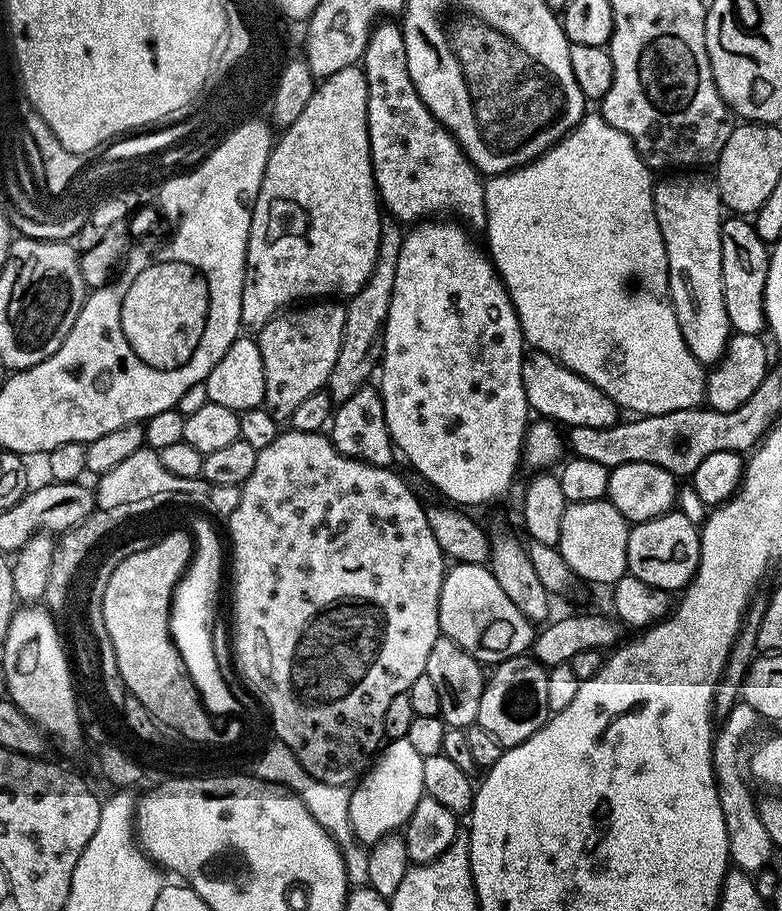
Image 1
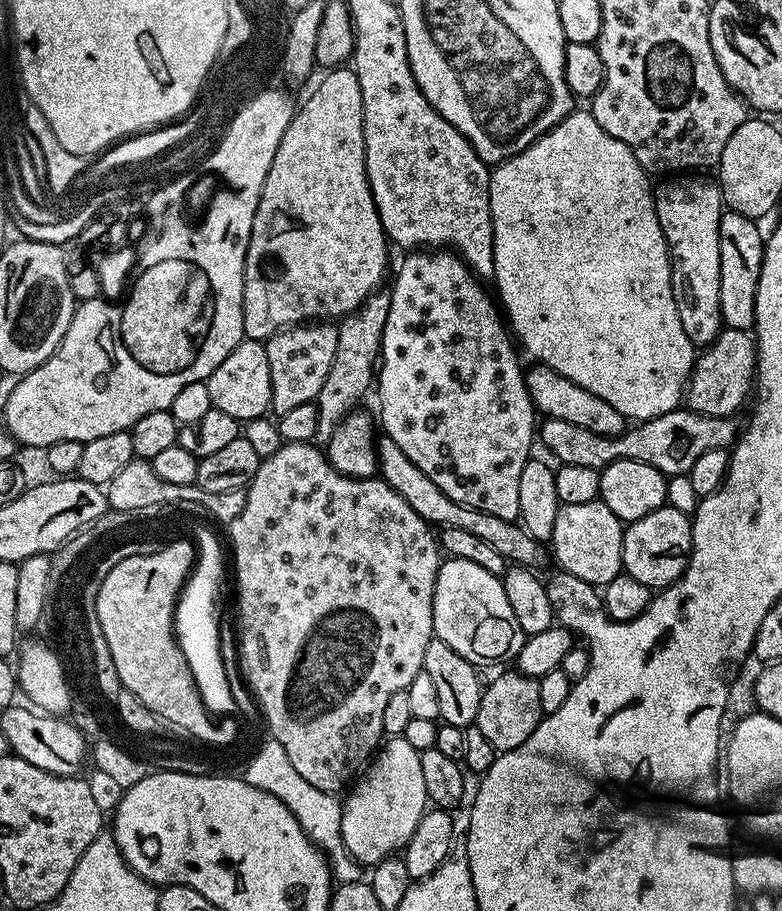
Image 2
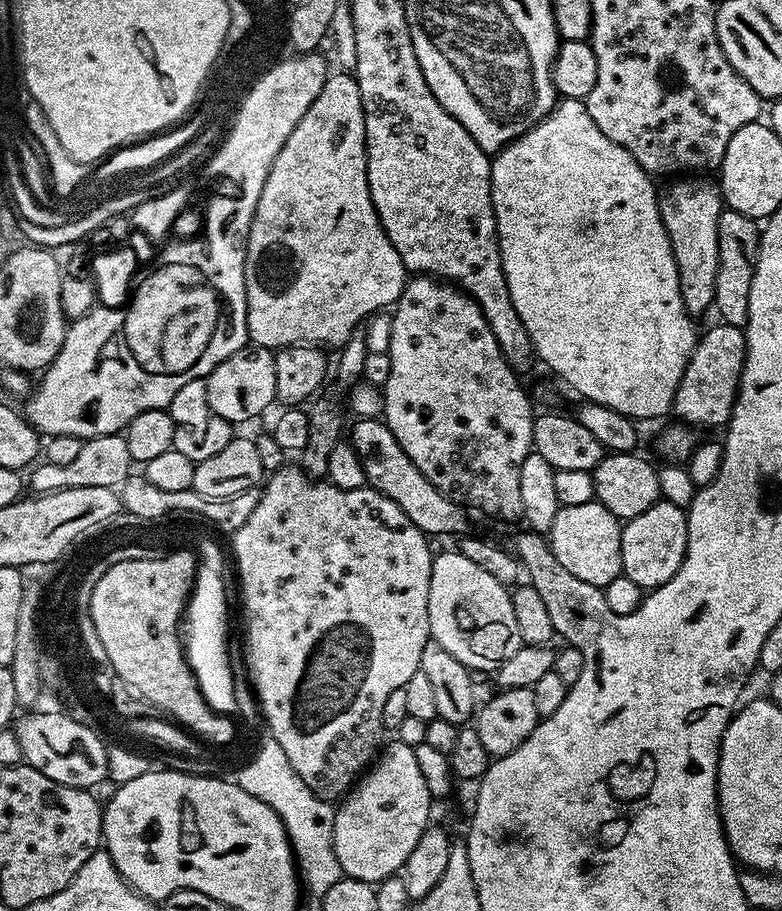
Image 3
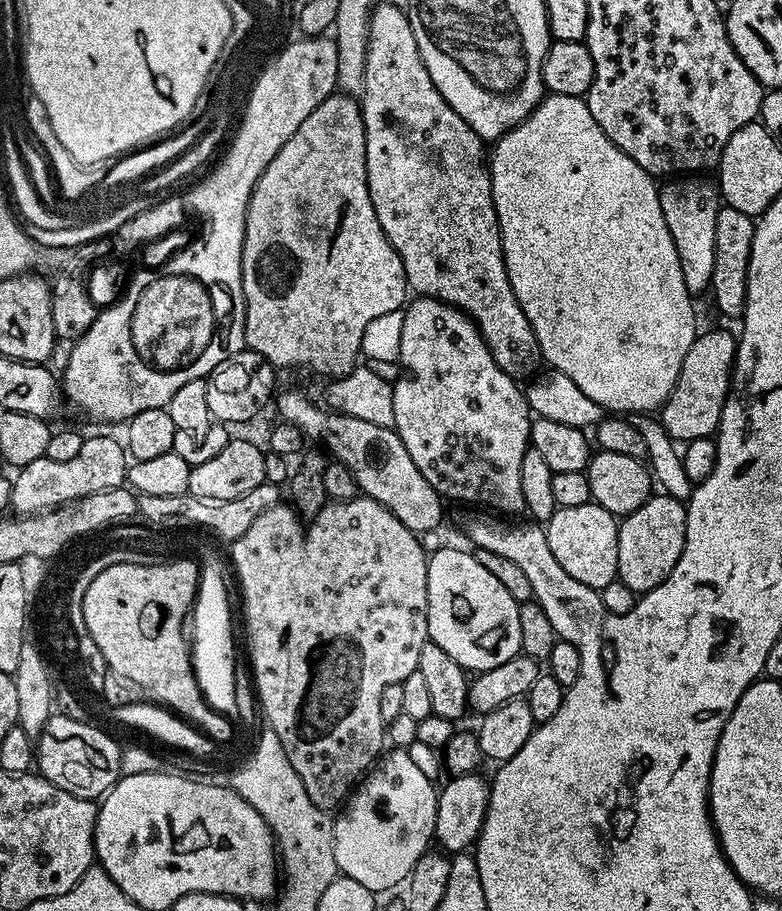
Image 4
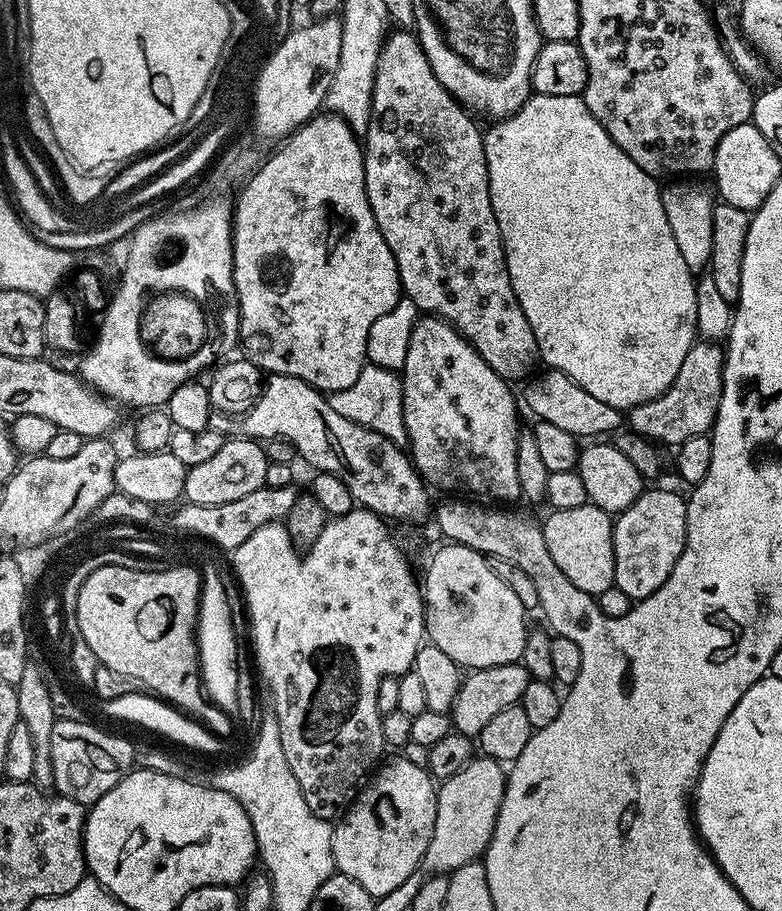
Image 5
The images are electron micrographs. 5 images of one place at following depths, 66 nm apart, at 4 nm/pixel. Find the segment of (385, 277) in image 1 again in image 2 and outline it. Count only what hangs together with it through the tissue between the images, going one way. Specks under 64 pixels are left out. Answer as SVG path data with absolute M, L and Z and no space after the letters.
M380 290L368 296L355 310L339 321L336 329L338 350L334 350L330 374L326 374L326 382L322 382L322 390L318 390L314 401L318 410L318 430L315 439L317 445L328 445L334 430L338 430L340 423L361 407L360 399L373 387L378 376L386 314L390 314L390 295L387 291Z

